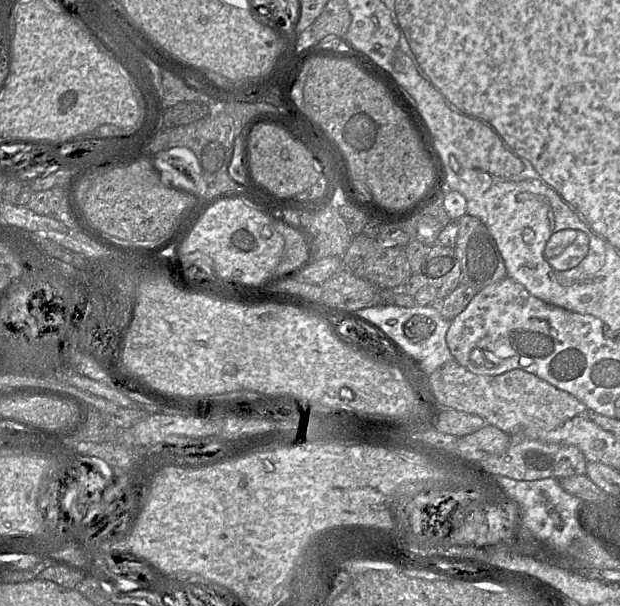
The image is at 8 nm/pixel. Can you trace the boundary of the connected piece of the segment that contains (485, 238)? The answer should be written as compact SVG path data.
M465 214L452 222L456 222L458 225L458 235L454 248L460 263L460 284L480 291L507 277L503 258L487 227L477 217L469 214Z

